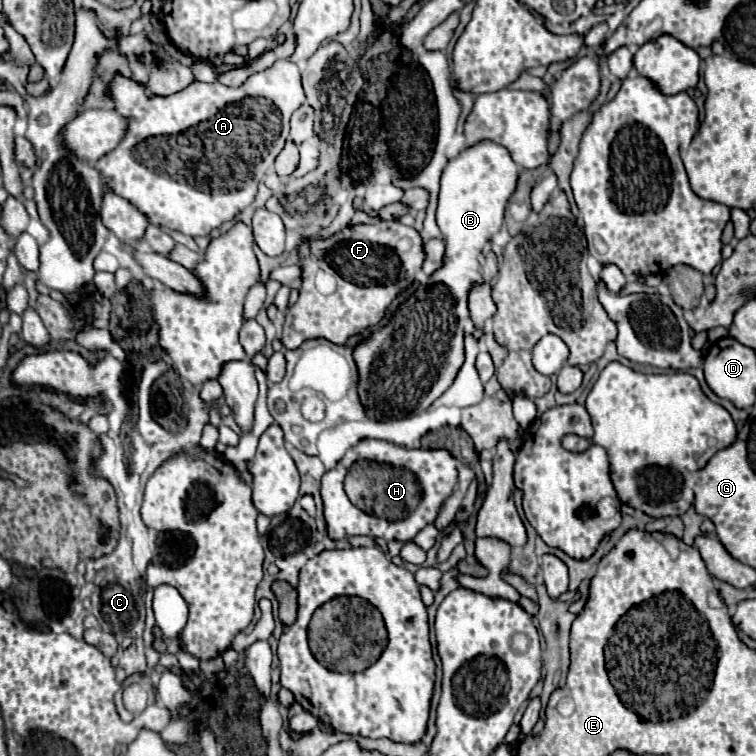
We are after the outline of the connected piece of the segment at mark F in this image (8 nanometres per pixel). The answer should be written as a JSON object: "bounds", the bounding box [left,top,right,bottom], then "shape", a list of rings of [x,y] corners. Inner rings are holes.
{"bounds":[280,220,426,350],"shape":[[[398,220],[350,224],[326,240],[302,240],[298,246],[302,286],[298,302],[286,312],[280,334],[284,348],[294,350],[312,338],[326,338],[332,344],[346,346],[350,336],[378,324],[386,316],[388,306],[412,286],[416,272],[422,270],[422,260],[426,258],[422,244],[420,232]],[[320,270],[336,280],[332,294],[322,294],[316,288]]]}

